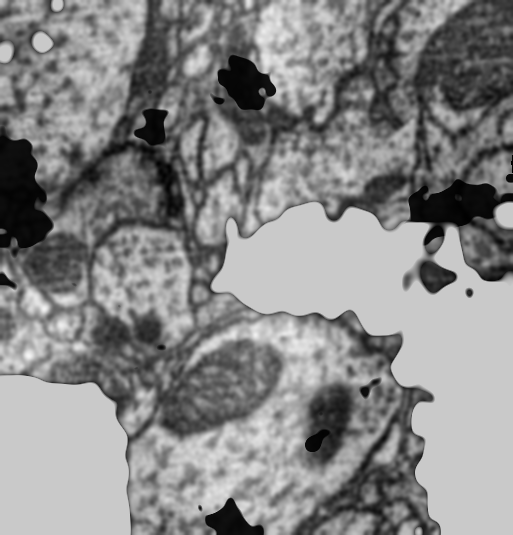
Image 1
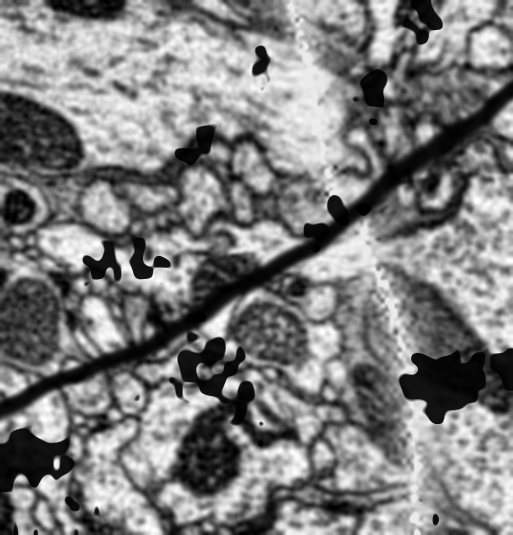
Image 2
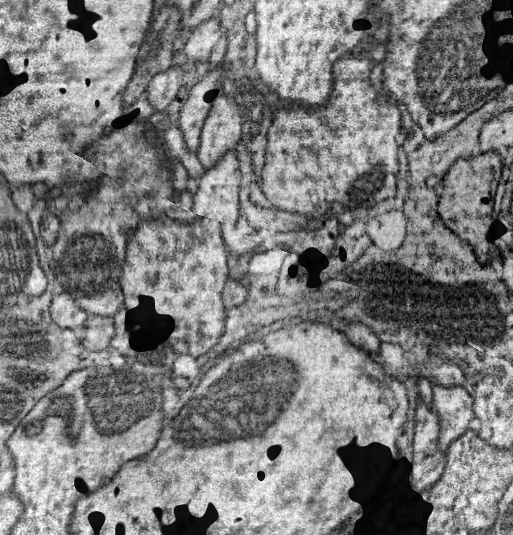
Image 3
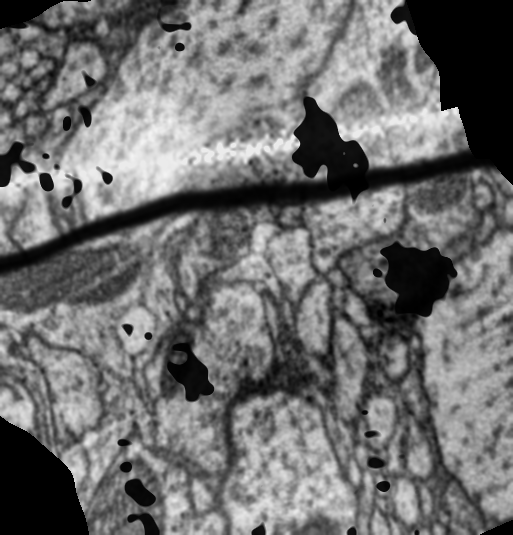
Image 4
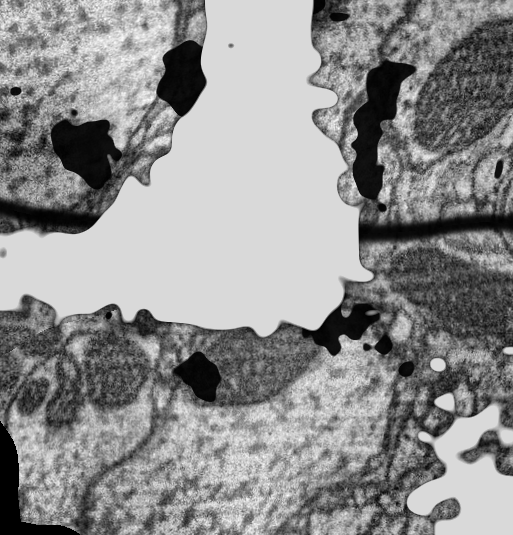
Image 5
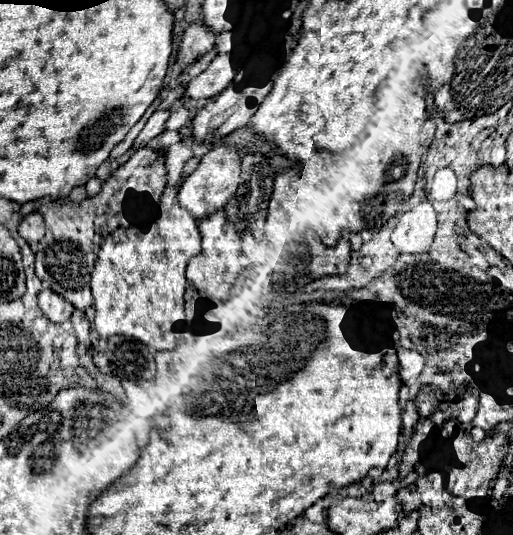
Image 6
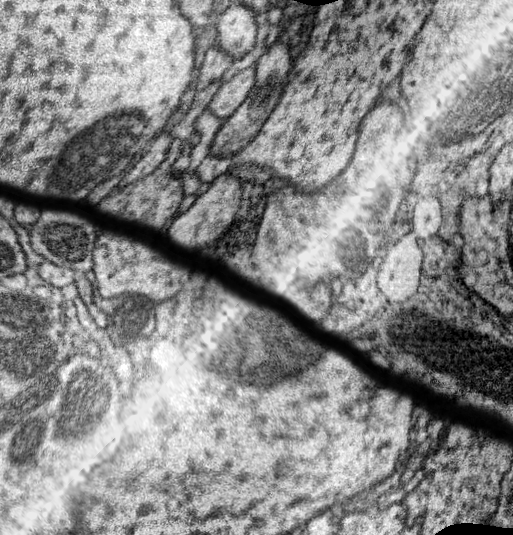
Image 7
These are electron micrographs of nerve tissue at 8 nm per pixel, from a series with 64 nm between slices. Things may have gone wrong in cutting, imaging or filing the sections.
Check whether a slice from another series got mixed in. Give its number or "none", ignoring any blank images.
2

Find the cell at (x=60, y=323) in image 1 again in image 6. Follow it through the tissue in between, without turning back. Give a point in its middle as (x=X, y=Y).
(x=82, y=324)

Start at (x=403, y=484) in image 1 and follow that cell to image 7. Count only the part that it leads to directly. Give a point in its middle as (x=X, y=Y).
(x=460, y=491)

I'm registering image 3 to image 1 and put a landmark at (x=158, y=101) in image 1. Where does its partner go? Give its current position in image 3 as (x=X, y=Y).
(x=157, y=77)

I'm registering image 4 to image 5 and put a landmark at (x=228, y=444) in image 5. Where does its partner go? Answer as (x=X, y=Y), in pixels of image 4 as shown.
(x=214, y=103)

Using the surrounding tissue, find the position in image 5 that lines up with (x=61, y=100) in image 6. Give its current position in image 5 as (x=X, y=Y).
(x=62, y=102)

